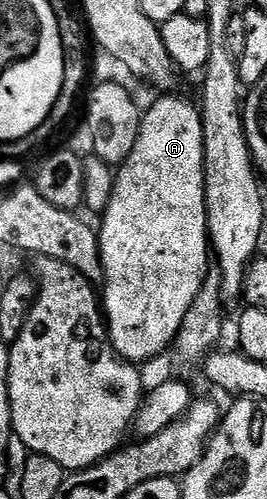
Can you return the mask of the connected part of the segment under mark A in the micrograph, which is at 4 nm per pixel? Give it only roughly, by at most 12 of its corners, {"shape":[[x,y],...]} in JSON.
{"shape":[[142,112],[98,245],[127,362],[169,349],[212,264],[202,113]]}

